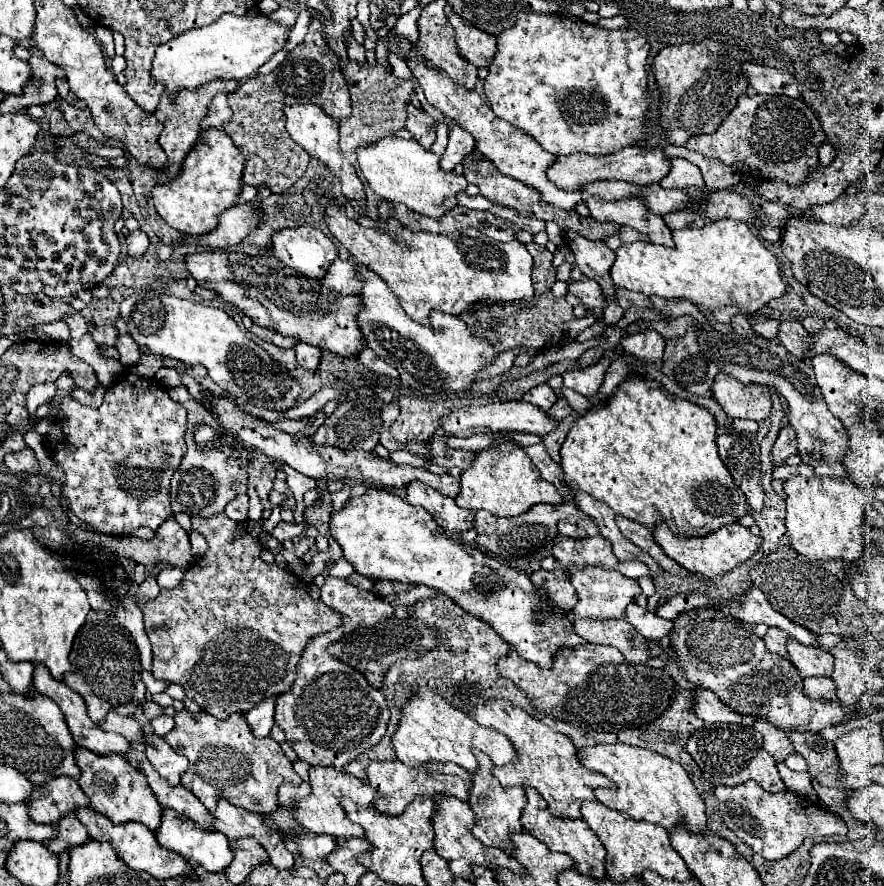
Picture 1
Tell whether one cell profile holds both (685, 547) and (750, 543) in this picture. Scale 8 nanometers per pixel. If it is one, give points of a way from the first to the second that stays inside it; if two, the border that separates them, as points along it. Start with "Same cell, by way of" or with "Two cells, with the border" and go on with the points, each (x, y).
Same cell, by way of (685, 549), (696, 554), (721, 549)

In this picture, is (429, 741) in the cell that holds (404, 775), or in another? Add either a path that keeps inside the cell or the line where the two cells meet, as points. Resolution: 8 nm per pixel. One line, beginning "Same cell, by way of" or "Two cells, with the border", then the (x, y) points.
Two cells, with the border (397, 759), (412, 768), (424, 767), (433, 763), (454, 763), (473, 775)

